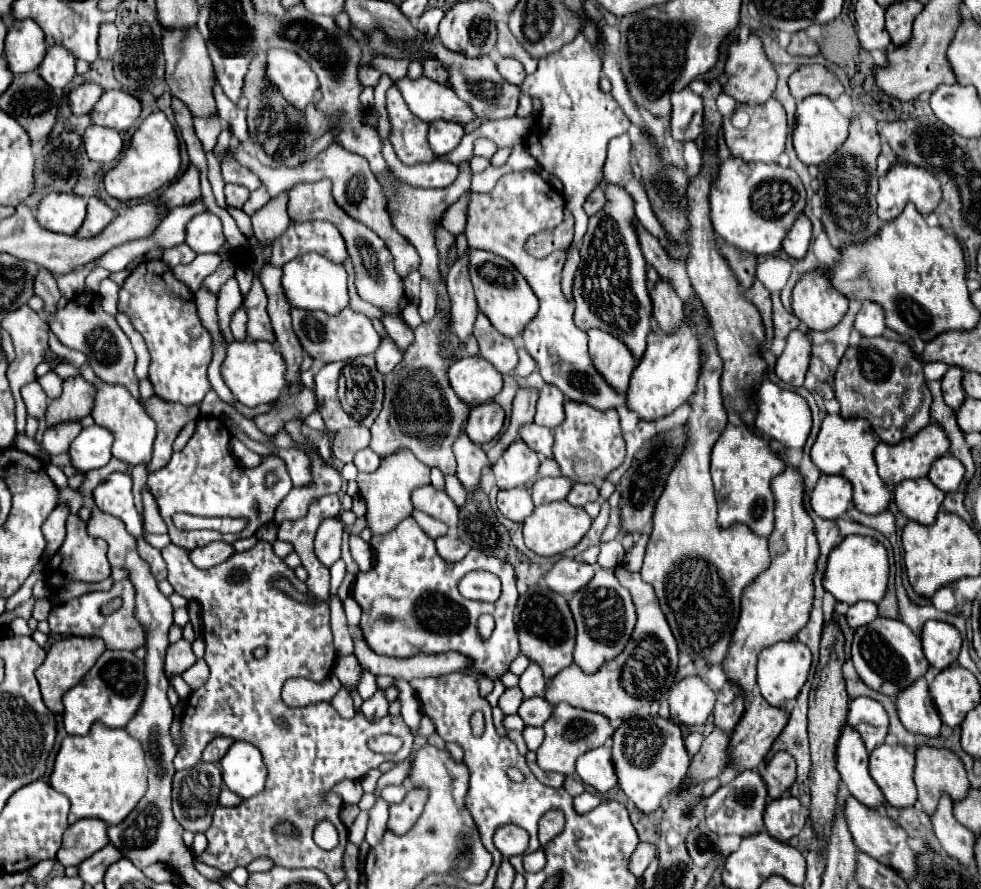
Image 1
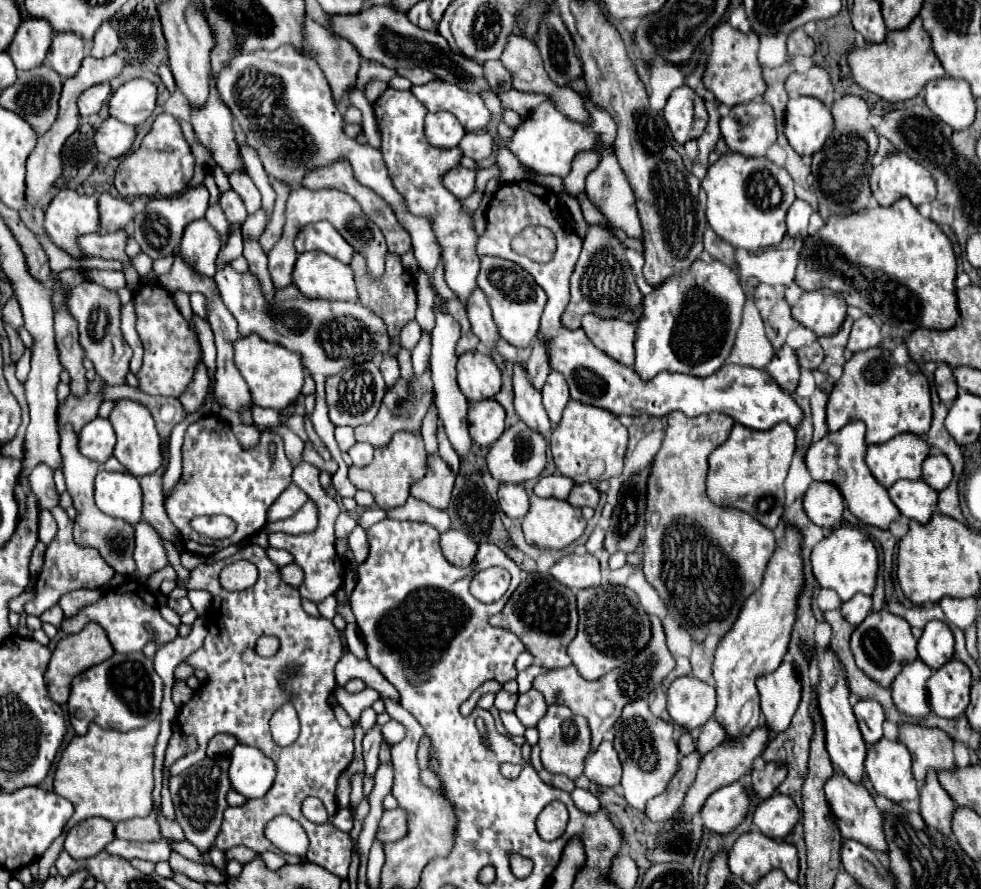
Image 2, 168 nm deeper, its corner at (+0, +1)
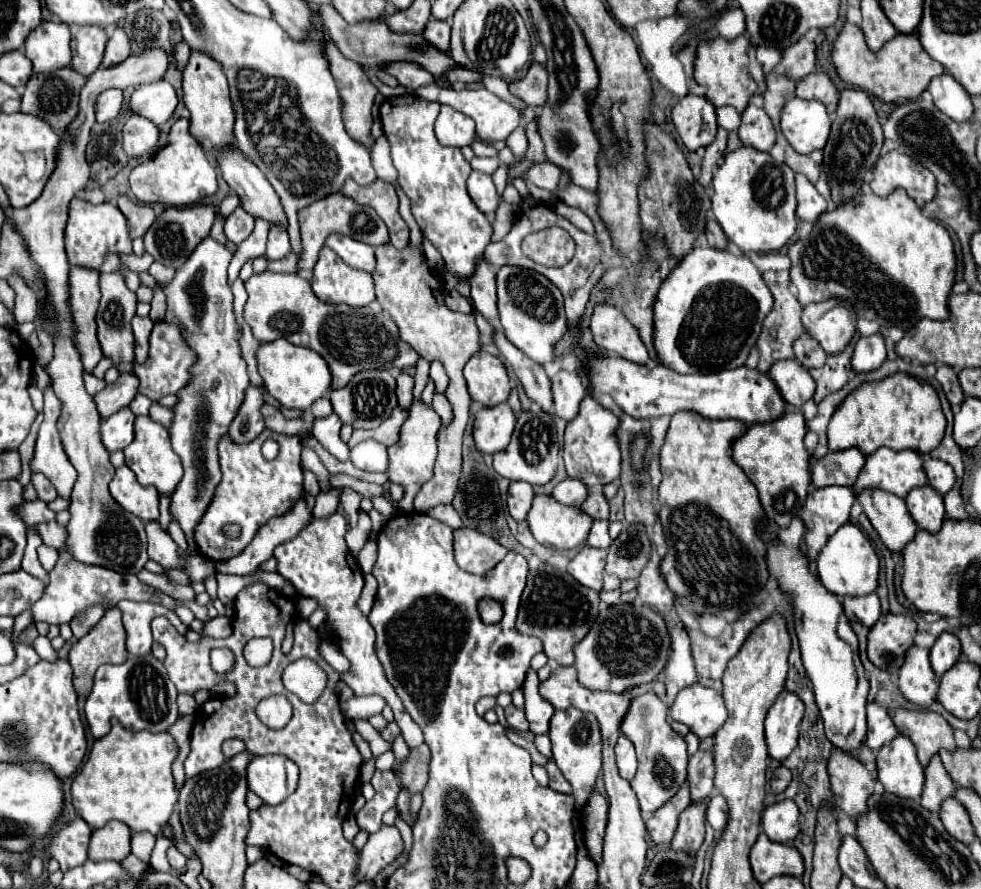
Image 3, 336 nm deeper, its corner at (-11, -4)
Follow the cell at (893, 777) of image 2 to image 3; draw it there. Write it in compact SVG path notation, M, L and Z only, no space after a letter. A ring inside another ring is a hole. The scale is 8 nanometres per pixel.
M897 735L891 743L881 747L877 755L877 771L887 793L907 799L921 797L925 769L917 761L915 745L907 737Z

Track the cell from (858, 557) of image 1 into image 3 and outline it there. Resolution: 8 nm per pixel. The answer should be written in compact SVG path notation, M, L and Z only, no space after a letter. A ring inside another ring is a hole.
M845 523L833 537L829 537L817 557L817 571L821 583L837 597L863 597L875 593L879 585L879 557L861 529L853 523Z

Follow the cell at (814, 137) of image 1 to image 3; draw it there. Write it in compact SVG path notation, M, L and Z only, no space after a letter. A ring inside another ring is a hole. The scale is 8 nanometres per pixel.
M795 97L781 113L781 131L797 153L811 153L829 141L831 117L821 101Z

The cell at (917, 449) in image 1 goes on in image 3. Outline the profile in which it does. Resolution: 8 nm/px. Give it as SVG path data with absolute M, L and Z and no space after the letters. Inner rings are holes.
M881 447L867 457L867 463L855 483L855 489L879 487L897 497L905 497L913 487L927 485L927 475L923 473L923 455L905 449L893 451Z

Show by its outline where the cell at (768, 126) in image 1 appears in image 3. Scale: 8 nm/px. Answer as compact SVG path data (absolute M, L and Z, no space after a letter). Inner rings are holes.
M749 105L741 113L741 125L739 125L737 133L745 147L753 147L759 151L769 151L777 139L773 121L767 117L765 109L761 109L757 105Z

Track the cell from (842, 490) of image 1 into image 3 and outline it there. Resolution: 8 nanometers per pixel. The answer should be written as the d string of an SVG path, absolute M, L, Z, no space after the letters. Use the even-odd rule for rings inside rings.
M823 487L807 497L803 505L803 521L812 529L825 525L827 535L833 535L841 525L849 521L851 505L855 503L849 487Z

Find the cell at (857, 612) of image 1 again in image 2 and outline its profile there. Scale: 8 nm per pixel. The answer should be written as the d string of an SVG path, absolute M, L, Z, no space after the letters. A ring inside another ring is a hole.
M862 592L852 596L852 600L848 600L848 602L842 602L842 606L840 606L842 616L854 626L858 626L870 614L870 610L872 610L872 598Z

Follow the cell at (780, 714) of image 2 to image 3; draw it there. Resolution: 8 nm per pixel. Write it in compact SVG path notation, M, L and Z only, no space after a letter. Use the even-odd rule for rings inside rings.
M781 691L775 703L769 707L765 719L765 735L769 755L773 759L783 761L795 749L803 711L803 701L791 691Z

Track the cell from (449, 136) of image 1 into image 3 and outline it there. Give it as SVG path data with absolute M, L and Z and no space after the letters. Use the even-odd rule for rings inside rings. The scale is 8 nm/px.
M443 105L435 121L435 135L441 145L463 149L475 141L475 123L453 107Z

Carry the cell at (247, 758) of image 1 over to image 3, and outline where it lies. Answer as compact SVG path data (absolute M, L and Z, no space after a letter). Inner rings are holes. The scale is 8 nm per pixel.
M257 755L247 765L247 785L249 785L249 791L253 791L263 799L263 803L279 805L297 787L297 767L291 763L291 759L283 755Z

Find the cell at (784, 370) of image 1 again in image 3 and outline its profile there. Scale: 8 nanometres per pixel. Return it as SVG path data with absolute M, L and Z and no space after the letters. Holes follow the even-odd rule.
M795 359L777 361L771 367L769 377L777 383L779 391L783 393L783 399L789 405L799 407L805 401L809 401L813 397L813 393L815 393L815 381L813 381L813 377Z

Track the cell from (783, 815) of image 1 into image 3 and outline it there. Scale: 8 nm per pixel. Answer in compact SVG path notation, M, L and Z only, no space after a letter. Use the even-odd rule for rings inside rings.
M791 799L777 801L763 811L761 817L763 831L771 841L777 843L791 843L801 829L799 823L799 807Z

